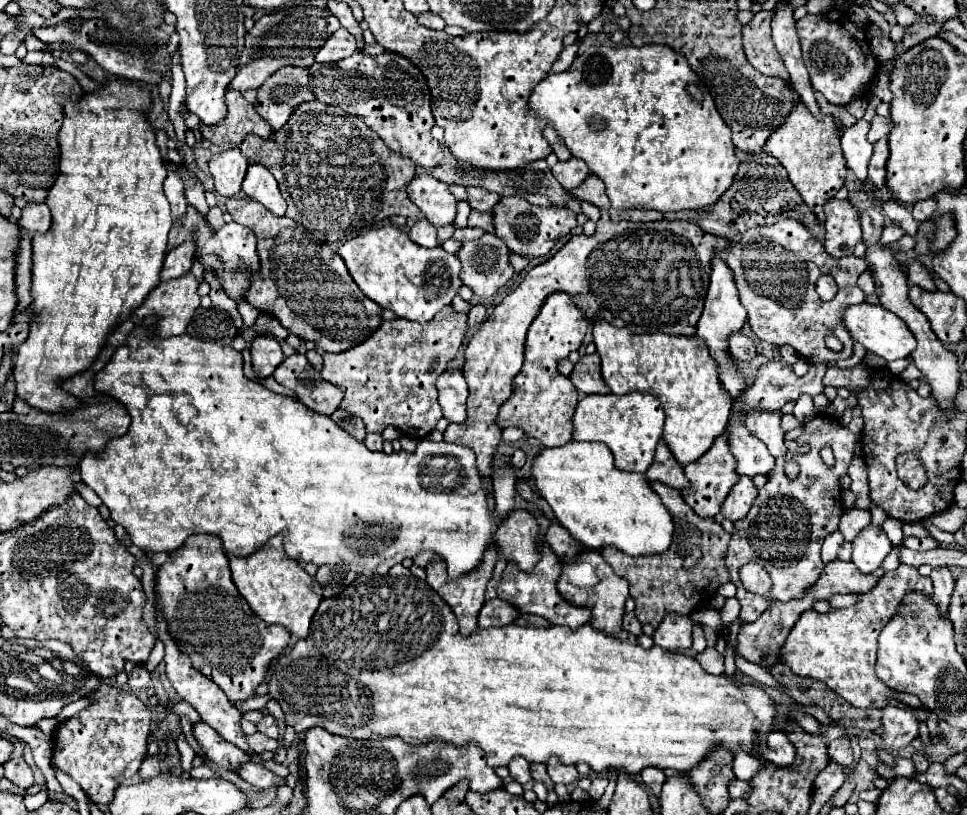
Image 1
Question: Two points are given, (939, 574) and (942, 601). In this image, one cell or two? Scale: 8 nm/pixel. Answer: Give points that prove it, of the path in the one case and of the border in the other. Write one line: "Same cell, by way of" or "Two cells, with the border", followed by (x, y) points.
Same cell, by way of (941, 588)

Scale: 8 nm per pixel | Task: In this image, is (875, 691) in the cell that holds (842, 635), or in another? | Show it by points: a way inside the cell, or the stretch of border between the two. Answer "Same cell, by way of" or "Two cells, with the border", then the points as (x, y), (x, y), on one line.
Same cell, by way of (861, 657)

